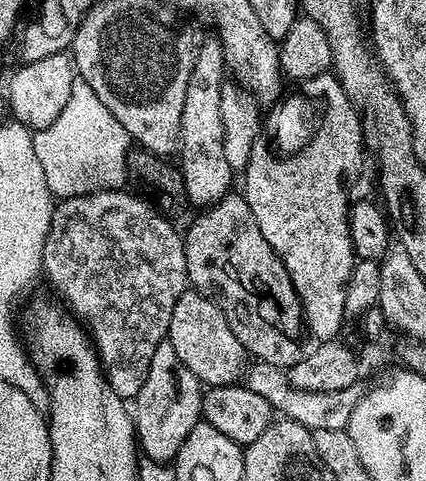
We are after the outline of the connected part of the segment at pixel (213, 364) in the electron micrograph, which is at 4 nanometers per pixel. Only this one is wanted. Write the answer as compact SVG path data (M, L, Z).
M187 291L176 299L168 339L172 347L176 347L180 363L184 363L184 367L188 367L188 371L192 371L192 375L196 375L203 386L235 384L247 368L246 349L240 339L236 339L224 311L217 301L205 297L203 293Z

